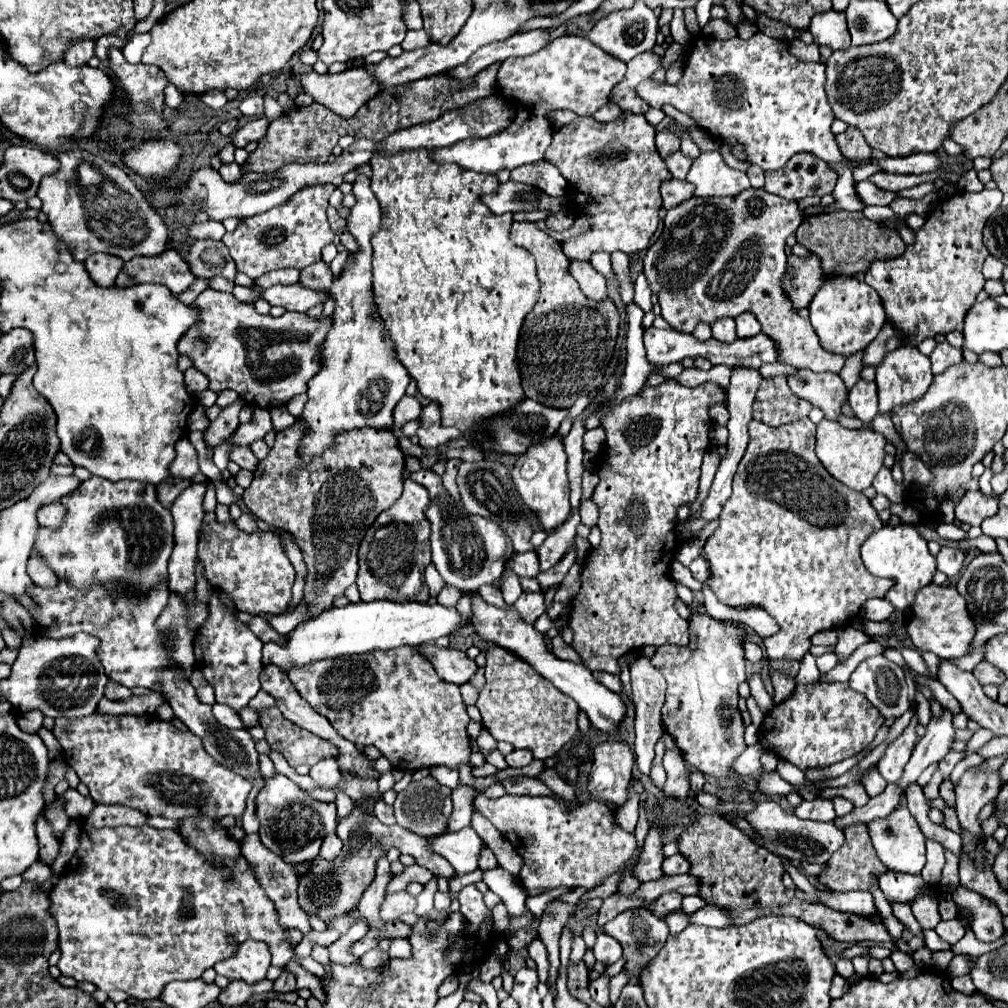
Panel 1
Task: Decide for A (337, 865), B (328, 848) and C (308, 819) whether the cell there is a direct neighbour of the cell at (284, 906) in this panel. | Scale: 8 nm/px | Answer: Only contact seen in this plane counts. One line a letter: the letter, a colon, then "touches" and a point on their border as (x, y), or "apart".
A: touches (298, 900)
B: apart
C: touches (273, 851)

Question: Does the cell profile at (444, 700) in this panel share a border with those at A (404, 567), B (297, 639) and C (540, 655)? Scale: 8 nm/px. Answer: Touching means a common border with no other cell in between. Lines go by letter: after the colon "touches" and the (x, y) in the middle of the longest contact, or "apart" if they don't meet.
A: apart
B: touches (352, 654)
C: apart

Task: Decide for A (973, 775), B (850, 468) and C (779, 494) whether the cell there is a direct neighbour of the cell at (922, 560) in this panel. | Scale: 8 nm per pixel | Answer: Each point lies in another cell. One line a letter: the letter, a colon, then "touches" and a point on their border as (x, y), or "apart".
A: apart
B: apart
C: touches (865, 565)

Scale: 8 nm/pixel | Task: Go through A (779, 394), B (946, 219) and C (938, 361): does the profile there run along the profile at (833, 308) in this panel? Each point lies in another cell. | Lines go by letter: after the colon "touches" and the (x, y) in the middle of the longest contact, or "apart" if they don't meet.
A: apart
B: touches (879, 296)
C: apart

